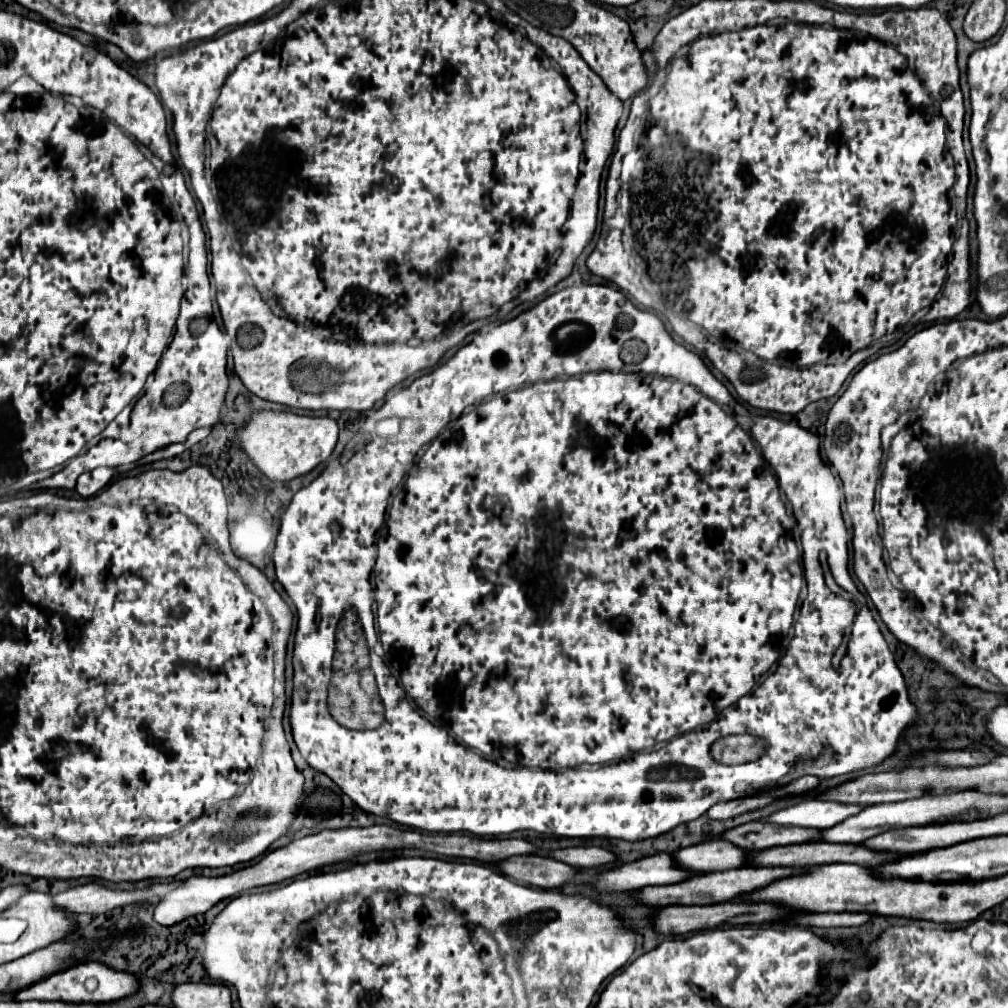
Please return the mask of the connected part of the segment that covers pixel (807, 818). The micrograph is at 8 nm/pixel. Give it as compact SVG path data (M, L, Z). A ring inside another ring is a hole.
M806 799L794 807L778 811L762 821L778 823L778 825L802 825L802 827L828 829L828 827L834 827L836 823L848 819L848 815L856 815L856 811L862 811L862 809L864 807L844 807L842 803Z

